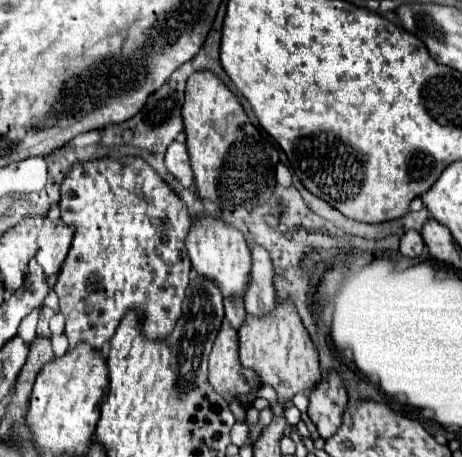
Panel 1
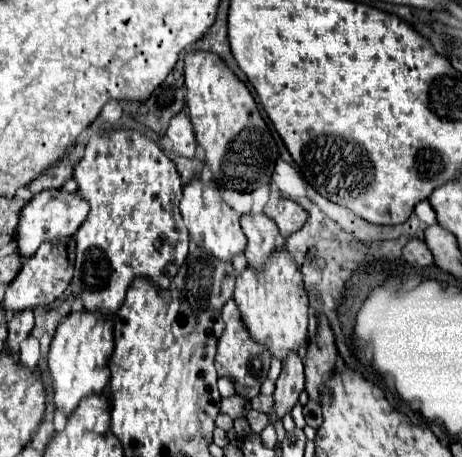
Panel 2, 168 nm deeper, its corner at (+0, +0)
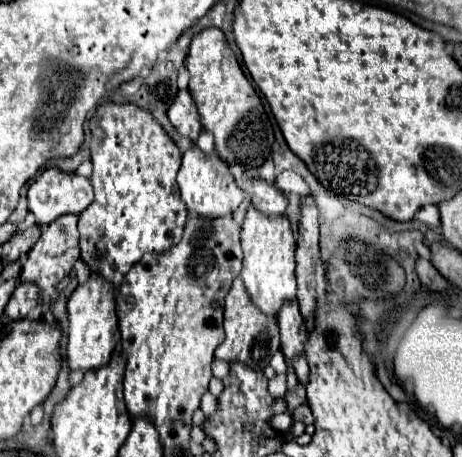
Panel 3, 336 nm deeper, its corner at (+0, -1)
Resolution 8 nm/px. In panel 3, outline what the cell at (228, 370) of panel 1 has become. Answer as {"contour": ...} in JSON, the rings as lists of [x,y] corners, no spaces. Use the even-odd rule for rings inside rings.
{"contour":[[[237,277],[233,281],[231,291],[225,297],[225,341],[215,349],[215,357],[227,363],[243,363],[255,371],[263,371],[277,349],[279,349],[277,321],[269,321],[269,317],[253,309],[249,295],[245,293],[245,285],[241,285],[241,279]]]}

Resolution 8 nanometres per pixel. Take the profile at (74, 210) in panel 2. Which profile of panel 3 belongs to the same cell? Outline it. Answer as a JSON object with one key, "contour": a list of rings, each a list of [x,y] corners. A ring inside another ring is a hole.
{"contour":[[[47,169],[41,173],[41,177],[29,187],[27,191],[27,205],[29,211],[35,215],[35,225],[41,229],[53,223],[57,217],[63,215],[81,215],[89,205],[93,203],[93,189],[89,179],[61,173],[59,169]]]}

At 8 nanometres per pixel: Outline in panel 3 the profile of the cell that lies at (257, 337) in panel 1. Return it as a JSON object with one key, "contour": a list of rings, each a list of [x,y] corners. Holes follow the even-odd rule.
{"contour":[[[249,207],[247,217],[241,229],[241,247],[243,247],[243,269],[239,277],[245,283],[245,289],[253,305],[269,315],[279,315],[285,301],[293,301],[297,295],[295,281],[295,239],[293,229],[287,217],[265,217],[257,209]]]}

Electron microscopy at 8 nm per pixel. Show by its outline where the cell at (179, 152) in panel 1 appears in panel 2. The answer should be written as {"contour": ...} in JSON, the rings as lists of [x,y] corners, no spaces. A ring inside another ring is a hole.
{"contour":[[[181,110],[181,112],[169,122],[167,138],[171,140],[173,150],[175,150],[177,154],[187,156],[187,158],[193,158],[193,156],[195,156],[195,132],[193,132],[193,126],[191,126],[191,120],[189,120],[187,110]]]}

